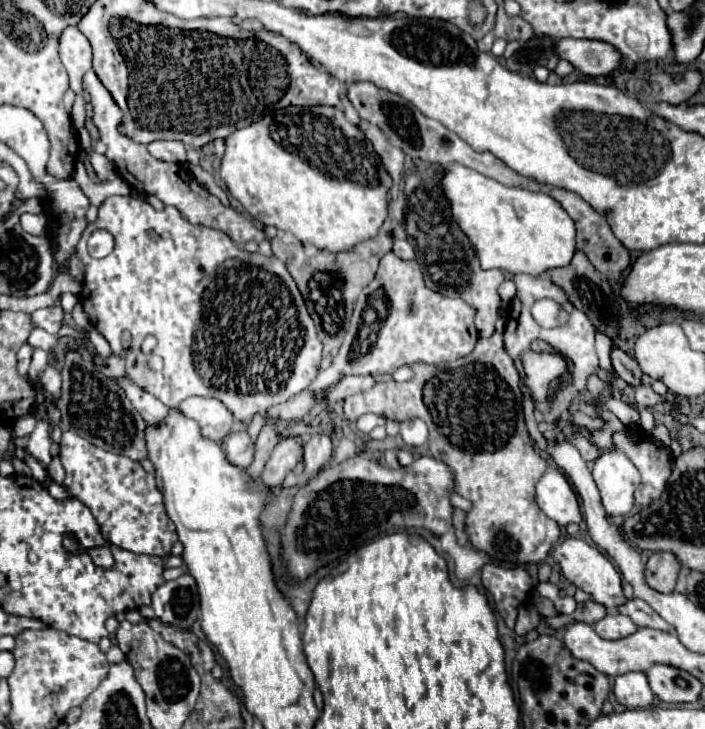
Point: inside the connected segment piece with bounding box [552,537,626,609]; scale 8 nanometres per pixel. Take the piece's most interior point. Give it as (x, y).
(582, 564)

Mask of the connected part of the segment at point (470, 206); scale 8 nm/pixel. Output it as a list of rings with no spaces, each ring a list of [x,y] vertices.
[[[450,163],[440,181],[442,193],[450,201],[454,221],[478,251],[482,269],[502,269],[508,273],[542,275],[552,267],[570,263],[576,251],[576,229],[570,215],[542,191],[506,187],[474,169]]]

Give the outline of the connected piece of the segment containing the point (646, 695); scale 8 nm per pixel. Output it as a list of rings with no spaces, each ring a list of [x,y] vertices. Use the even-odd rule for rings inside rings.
[[[644,673],[618,675],[614,679],[614,695],[616,695],[616,701],[626,709],[648,707],[654,699],[654,693],[650,691],[650,685]]]

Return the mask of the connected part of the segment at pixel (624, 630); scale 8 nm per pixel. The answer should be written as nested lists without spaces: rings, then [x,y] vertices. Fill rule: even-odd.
[[[608,613],[602,621],[594,623],[594,631],[602,639],[622,639],[626,635],[632,635],[638,627],[634,621],[622,613]]]

